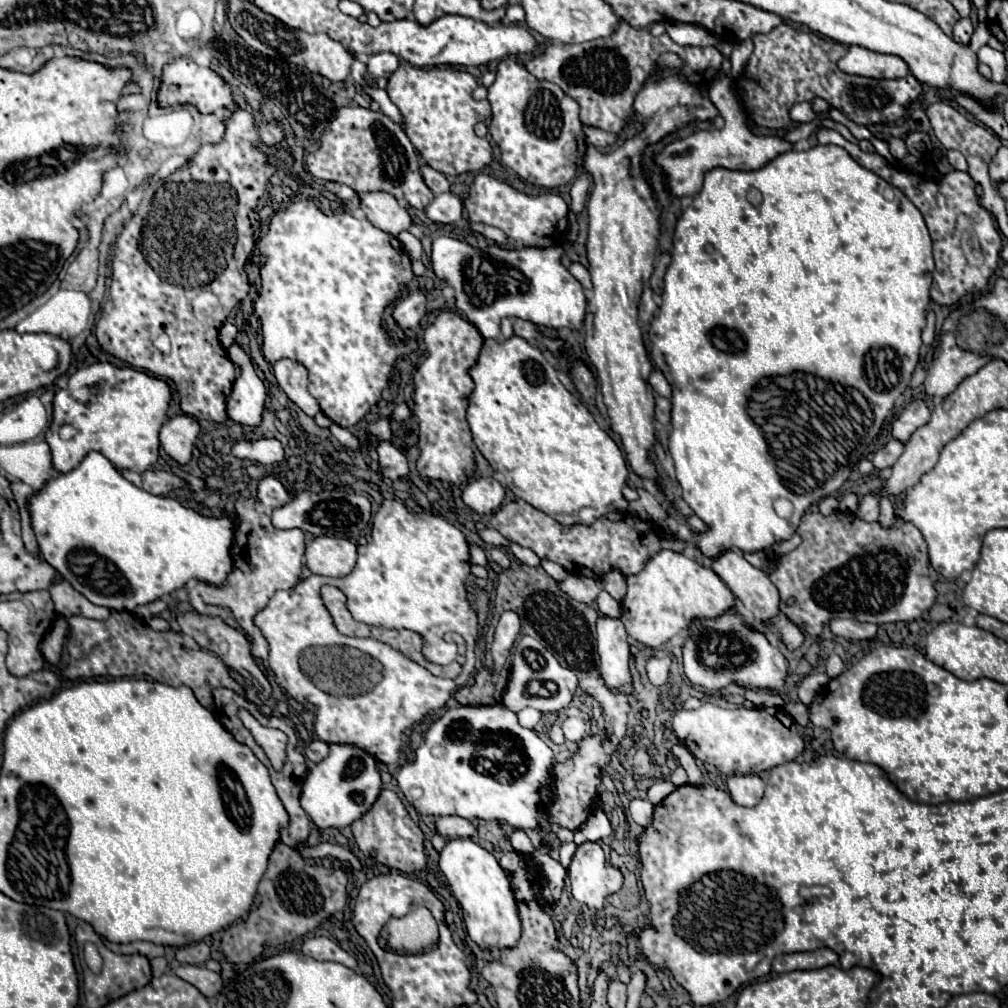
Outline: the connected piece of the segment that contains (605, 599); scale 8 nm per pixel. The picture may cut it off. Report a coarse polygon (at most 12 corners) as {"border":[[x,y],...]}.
{"border":[[606,591],[598,595],[600,613],[620,619],[620,603]]}

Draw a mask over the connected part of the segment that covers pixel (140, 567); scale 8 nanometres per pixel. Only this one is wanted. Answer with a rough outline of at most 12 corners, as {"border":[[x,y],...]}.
{"border":[[96,451],[30,499],[42,557],[132,611],[232,573],[234,517]]}

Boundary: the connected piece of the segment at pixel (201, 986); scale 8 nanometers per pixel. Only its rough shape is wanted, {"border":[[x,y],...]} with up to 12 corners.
{"border":[[180,965],[176,975],[212,999],[222,989],[218,973]]}

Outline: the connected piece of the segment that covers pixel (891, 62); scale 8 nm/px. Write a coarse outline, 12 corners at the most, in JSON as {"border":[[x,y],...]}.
{"border":[[850,45],[838,61],[844,73],[902,79],[910,73],[900,57]]}

